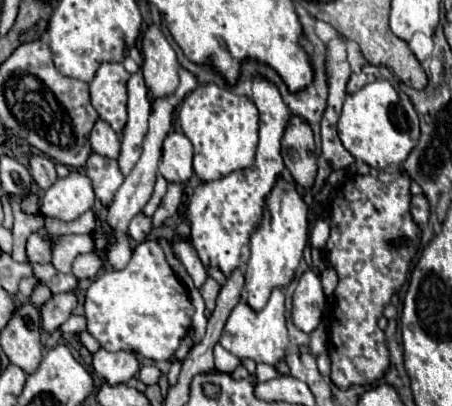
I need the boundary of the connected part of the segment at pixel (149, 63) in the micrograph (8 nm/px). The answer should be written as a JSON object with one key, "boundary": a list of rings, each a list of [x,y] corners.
{"boundary":[[[157,26],[143,32],[143,78],[149,102],[173,94],[179,86],[177,56]]]}

